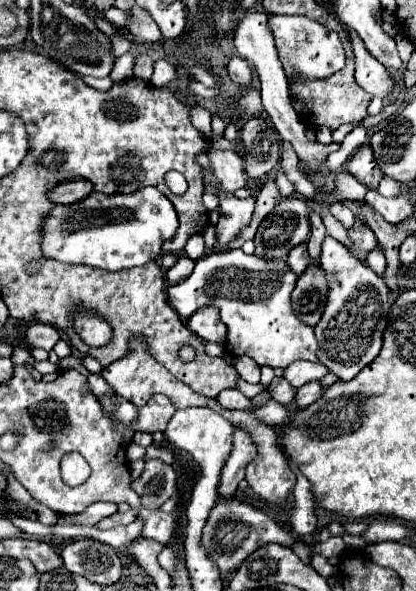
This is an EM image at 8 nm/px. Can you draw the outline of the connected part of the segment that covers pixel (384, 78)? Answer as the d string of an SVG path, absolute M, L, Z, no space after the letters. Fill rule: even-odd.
M349 31L353 51L355 51L355 81L357 85L377 97L387 97L393 89L393 79L389 71L369 55L369 51L363 47L363 41L355 35L355 31Z

